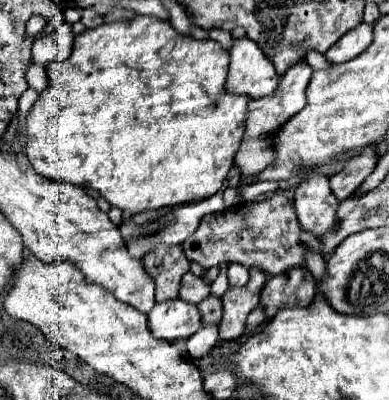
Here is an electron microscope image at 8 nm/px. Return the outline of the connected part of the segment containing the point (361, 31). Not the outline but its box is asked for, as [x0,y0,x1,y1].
[325,22,373,64]

